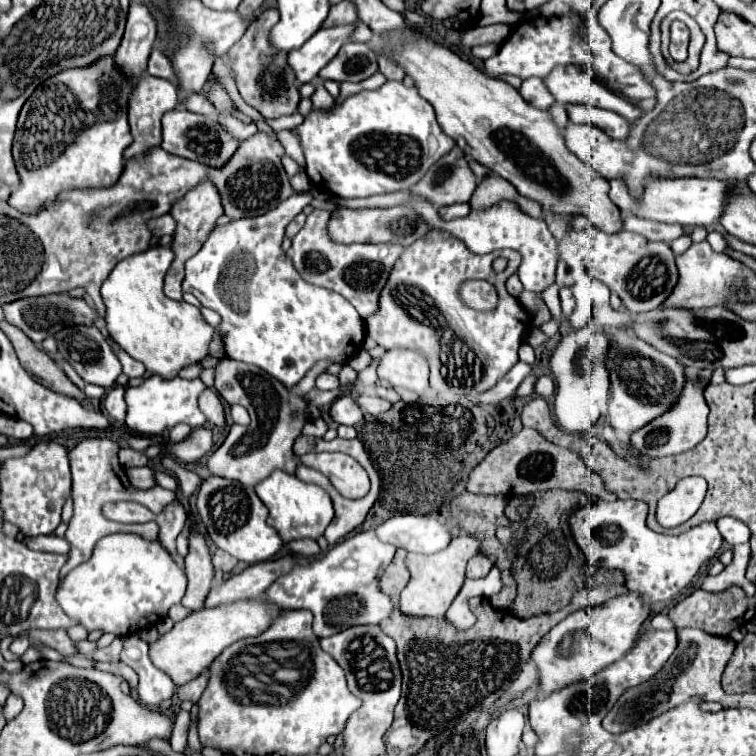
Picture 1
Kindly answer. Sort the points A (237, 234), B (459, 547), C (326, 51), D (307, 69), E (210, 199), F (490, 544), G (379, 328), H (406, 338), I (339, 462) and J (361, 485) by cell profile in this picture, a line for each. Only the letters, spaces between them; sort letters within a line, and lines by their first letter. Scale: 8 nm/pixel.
A
B
C D
E
F
G H
I J

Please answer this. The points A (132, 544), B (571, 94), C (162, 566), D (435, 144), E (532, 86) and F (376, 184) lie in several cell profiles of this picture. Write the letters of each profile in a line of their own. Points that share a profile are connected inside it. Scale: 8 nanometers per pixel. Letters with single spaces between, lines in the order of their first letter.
A C
B
D F
E

